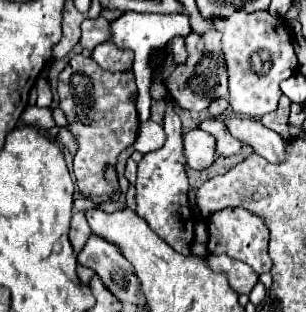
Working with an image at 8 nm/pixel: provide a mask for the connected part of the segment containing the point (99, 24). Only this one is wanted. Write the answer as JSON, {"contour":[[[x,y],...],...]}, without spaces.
{"contour":[[[103,17],[97,19],[85,19],[81,23],[81,47],[87,51],[93,51],[99,43],[109,39],[109,21]]]}

